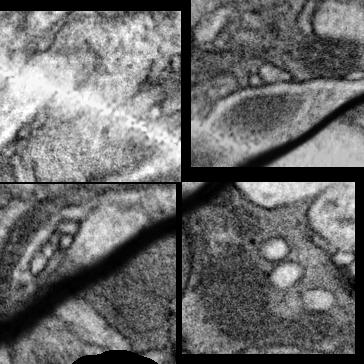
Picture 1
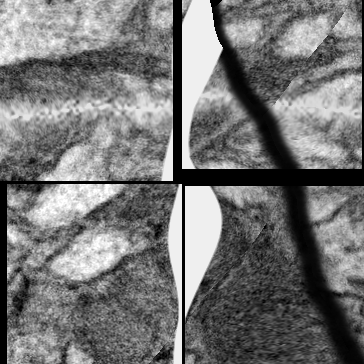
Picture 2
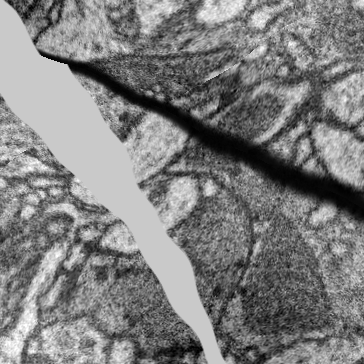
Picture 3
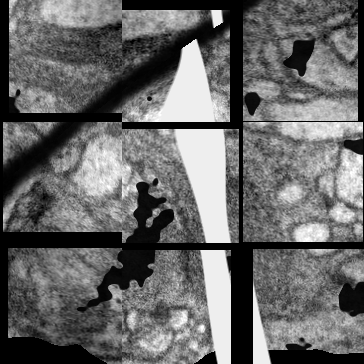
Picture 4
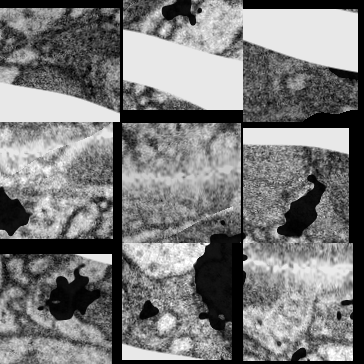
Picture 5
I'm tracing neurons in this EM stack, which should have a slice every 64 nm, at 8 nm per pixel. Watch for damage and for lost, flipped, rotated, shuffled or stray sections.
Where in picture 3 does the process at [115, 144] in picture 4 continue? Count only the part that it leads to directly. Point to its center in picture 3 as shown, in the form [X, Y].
[175, 202]

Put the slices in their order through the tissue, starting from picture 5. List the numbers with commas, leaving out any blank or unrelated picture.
5, 1, 3, 2, 4

